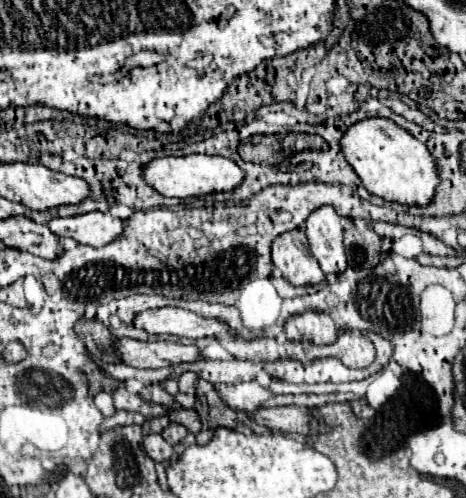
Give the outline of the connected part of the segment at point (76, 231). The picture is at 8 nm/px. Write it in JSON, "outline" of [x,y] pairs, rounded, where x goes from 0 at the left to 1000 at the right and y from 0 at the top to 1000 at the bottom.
{"outline":[[[197,424],[159,436],[116,436],[103,444],[103,456],[124,476],[150,476],[167,488],[215,496],[245,484],[266,464],[266,444]]]}

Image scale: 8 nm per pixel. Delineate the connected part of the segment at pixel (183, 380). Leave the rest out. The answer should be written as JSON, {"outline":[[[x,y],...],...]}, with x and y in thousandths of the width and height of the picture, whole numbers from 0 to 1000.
{"outline":[[[395,745],[395,749],[386,753],[382,769],[386,769],[386,785],[391,785],[391,789],[416,789],[421,769],[425,769],[425,753],[421,753],[416,745]]]}

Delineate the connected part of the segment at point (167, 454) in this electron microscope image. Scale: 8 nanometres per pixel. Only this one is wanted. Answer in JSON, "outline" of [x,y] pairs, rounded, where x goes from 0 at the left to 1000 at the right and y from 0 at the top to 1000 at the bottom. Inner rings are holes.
{"outline":[[[322,869],[309,878],[309,906],[330,922],[330,926],[361,926],[373,910],[369,894],[348,882],[339,869]]]}

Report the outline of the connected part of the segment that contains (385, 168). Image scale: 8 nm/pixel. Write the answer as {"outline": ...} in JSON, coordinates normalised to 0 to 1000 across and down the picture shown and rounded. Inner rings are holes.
{"outline":[[[777,239],[742,259],[730,291],[742,323],[755,331],[790,388],[803,388],[824,404],[871,412],[914,412],[918,404],[927,404],[940,371],[931,319],[910,287],[901,287],[841,239]]]}

